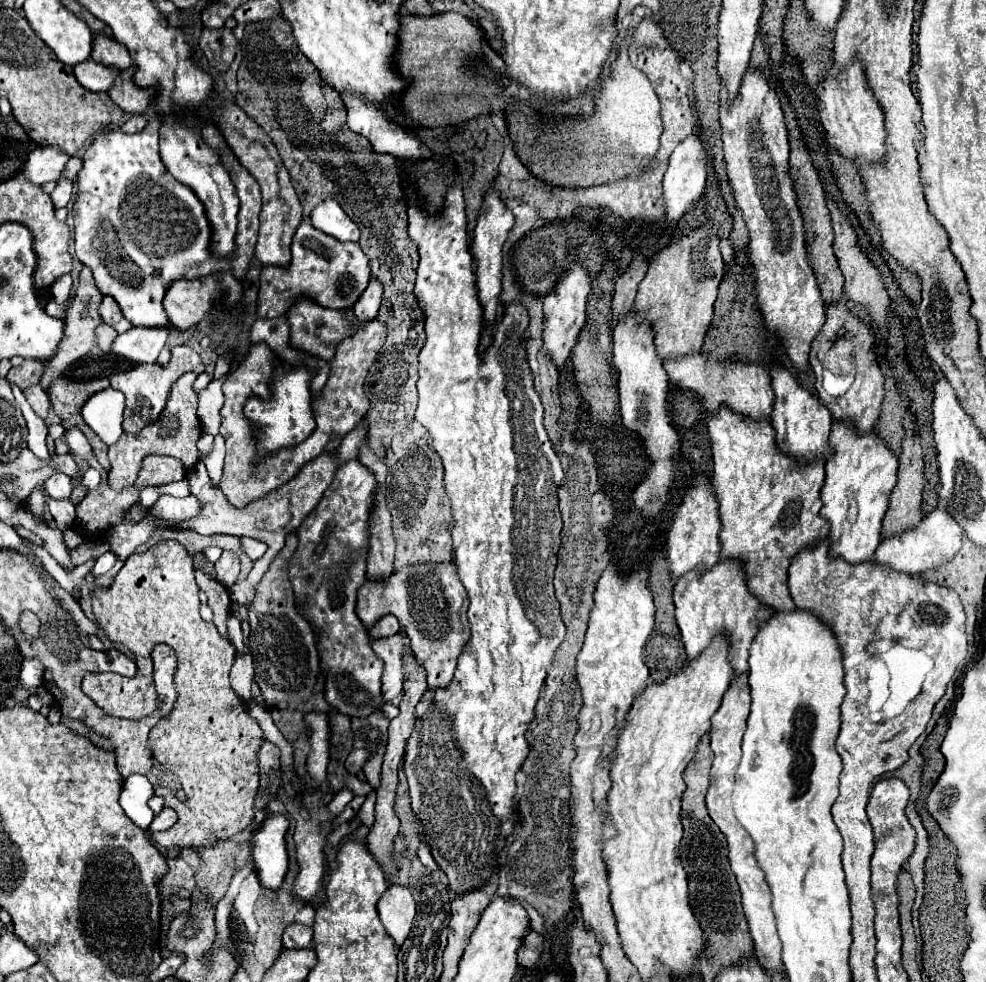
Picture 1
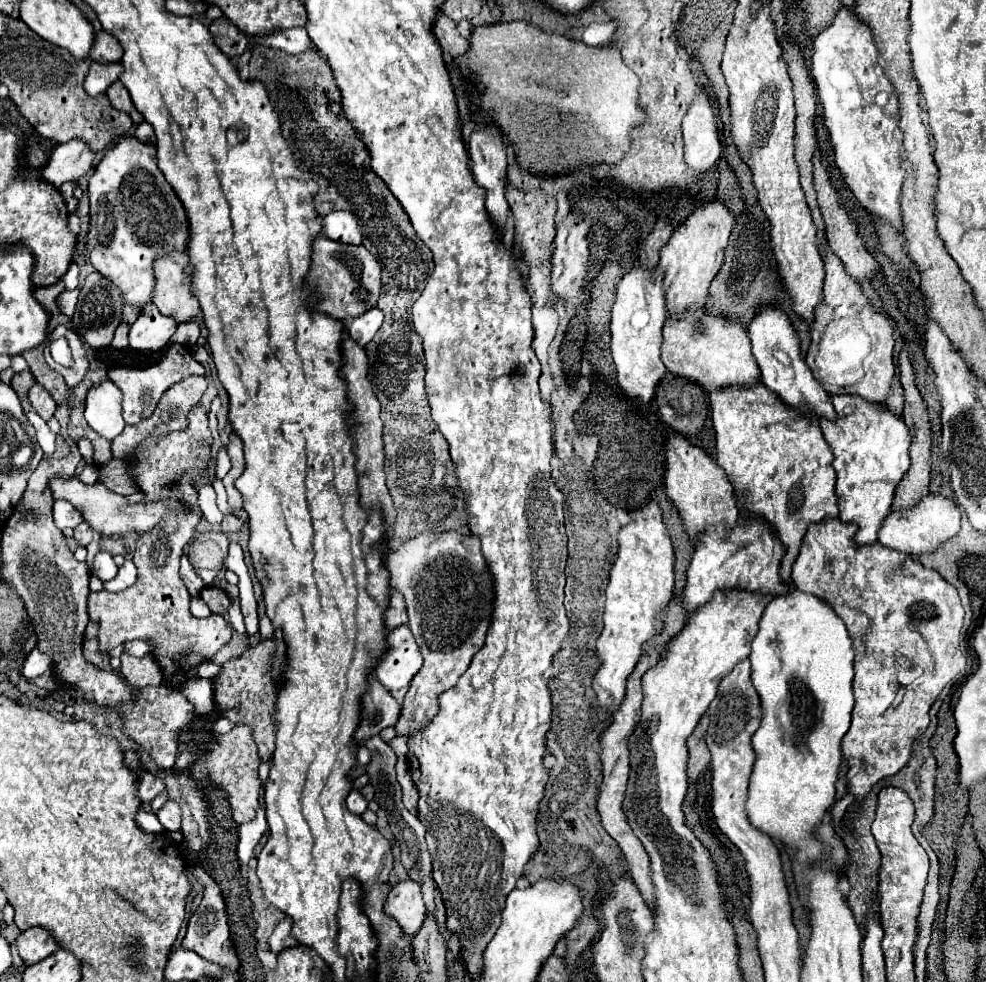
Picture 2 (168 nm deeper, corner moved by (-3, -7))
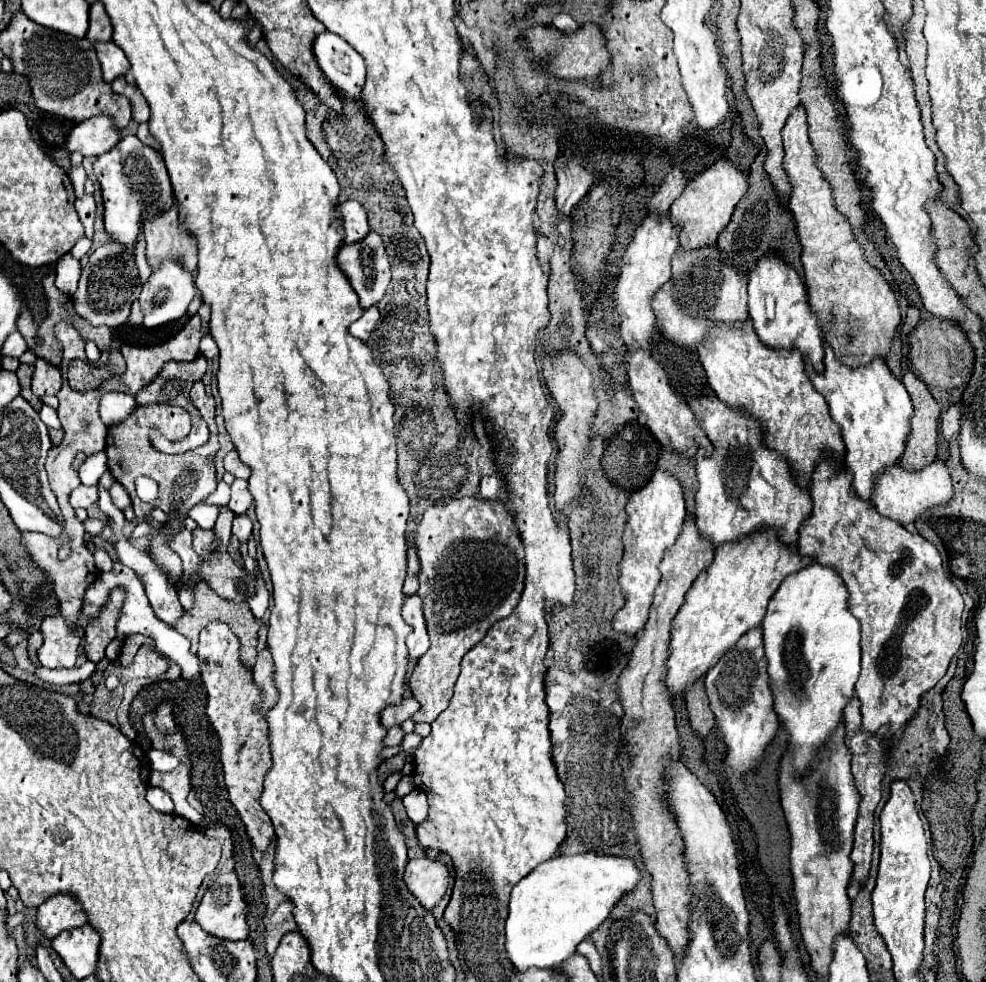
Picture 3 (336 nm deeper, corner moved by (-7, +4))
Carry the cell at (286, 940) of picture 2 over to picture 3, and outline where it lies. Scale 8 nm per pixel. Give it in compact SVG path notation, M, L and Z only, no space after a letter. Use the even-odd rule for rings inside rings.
M284 901L268 919L268 923L266 923L266 951L268 951L268 955L272 955L276 951L280 939L286 933L298 929L294 915L292 915L292 909L294 909L294 905L290 901Z

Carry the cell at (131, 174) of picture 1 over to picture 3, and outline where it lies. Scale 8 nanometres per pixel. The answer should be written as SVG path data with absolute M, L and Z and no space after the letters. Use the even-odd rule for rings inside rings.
M136 135L122 137L112 151L100 155L94 161L94 175L102 187L106 233L110 241L124 243L126 247L136 247L144 229L144 215L162 215L174 203L174 191L162 155L144 145Z

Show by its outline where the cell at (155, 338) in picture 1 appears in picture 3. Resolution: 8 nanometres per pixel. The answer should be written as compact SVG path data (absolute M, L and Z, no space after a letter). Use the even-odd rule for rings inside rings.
M164 261L162 267L158 271L154 271L150 275L150 279L146 281L146 285L142 287L142 293L140 293L140 307L142 307L142 313L144 313L144 321L142 321L142 327L144 329L154 329L154 327L162 327L162 325L168 325L172 321L178 321L180 317L186 315L186 309L190 305L190 301L194 299L194 279L188 271L184 271L178 263L174 261Z

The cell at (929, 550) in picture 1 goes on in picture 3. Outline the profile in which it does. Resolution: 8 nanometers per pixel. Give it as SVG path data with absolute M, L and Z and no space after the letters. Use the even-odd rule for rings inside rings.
M934 461L932 467L924 467L922 471L910 473L902 471L902 467L894 465L886 475L882 475L876 491L874 491L874 507L880 515L900 523L900 525L910 525L914 523L922 513L936 509L940 505L948 505L954 499L954 487L950 473L944 463Z

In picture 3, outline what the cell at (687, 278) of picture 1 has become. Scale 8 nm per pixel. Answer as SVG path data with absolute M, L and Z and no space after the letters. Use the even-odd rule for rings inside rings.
M718 161L712 167L708 167L704 173L696 175L686 185L684 193L674 201L674 207L670 207L670 219L674 225L680 227L678 249L698 251L698 249L714 247L722 229L730 223L734 205L744 197L746 189L748 189L748 177L734 165L728 165L726 161Z

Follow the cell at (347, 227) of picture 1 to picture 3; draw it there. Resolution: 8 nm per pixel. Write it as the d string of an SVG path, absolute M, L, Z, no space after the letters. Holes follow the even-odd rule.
M344 201L342 205L338 205L338 217L344 227L344 243L354 243L368 235L368 217L358 201Z

